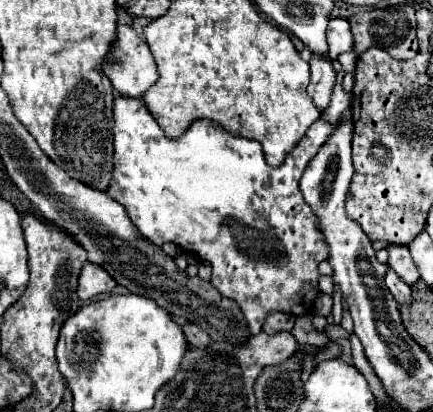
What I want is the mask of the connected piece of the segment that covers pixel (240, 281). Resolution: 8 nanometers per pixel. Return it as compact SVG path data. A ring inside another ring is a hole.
M115 98L115 106L113 106L113 114L115 114L115 172L113 172L113 182L111 182L111 188L109 188L109 196L115 198L121 206L125 206L131 222L137 226L137 230L149 240L153 242L155 246L161 246L165 242L173 242L175 246L179 246L181 250L193 254L199 262L207 262L211 264L213 268L213 274L211 274L211 284L221 292L221 296L237 302L237 306L241 308L241 312L245 314L245 320L247 320L247 326L249 326L249 332L251 334L259 334L261 332L261 326L267 318L269 312L285 312L285 314L293 314L293 316L301 316L301 314L307 314L307 310L313 308L313 302L319 298L321 290L319 290L319 262L327 260L329 258L329 250L325 250L325 242L321 242L321 230L317 230L317 216L313 214L313 208L305 202L301 190L299 190L299 180L303 176L303 170L307 168L309 160L319 152L319 148L329 140L329 134L333 132L331 124L329 122L323 122L323 120L317 120L307 136L295 146L295 150L287 156L287 160L273 168L265 162L265 156L263 156L263 148L259 142L255 140L245 140L245 138L239 138L239 136L231 136L225 128L221 128L217 122L213 120L197 120L189 126L189 130L179 138L179 140L167 140L163 130L157 126L157 122L151 118L151 112L147 110L147 106L135 98Z

